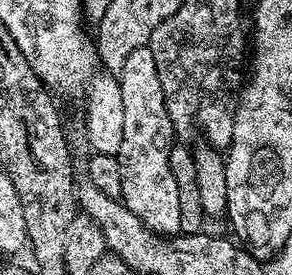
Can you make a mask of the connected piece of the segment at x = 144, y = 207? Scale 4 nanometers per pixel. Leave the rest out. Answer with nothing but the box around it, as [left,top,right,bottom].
[117,44,181,235]

